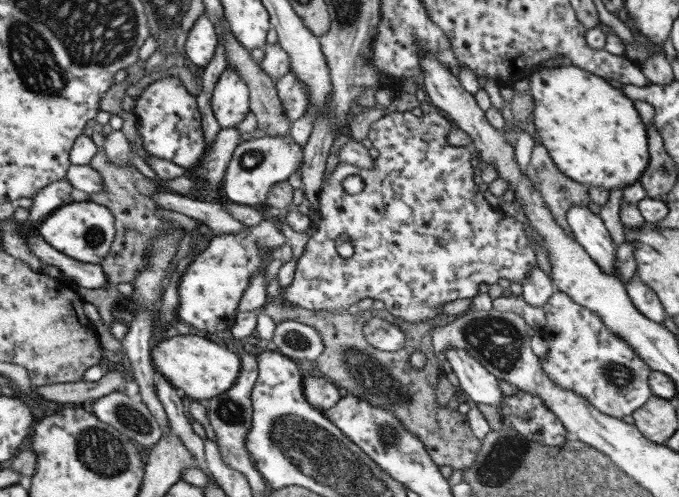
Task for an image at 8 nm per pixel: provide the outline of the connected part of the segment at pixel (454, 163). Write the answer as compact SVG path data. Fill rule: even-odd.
M431 110L429 113L423 113L421 117L405 112L390 112L383 115L378 120L372 122L368 127L367 138L371 142L372 148L378 152L378 156L374 159L374 166L370 168L359 168L352 164L337 163L329 177L322 177L322 188L318 194L320 221L317 224L314 234L309 236L307 243L303 248L301 256L296 260L293 280L282 292L282 300L284 304L292 304L295 307L306 308L308 311L323 310L339 310L350 304L355 304L362 298L370 298L371 300L381 300L385 310L397 318L401 318L405 322L419 322L433 318L439 314L436 310L440 304L457 300L473 298L479 292L479 285L496 284L499 279L506 279L509 282L521 284L521 280L525 278L526 272L534 267L535 254L533 253L533 245L527 241L524 225L516 221L513 217L507 217L496 206L493 201L486 196L486 193L479 191L477 184L473 182L473 166L475 164L475 156L470 148L455 147L447 143L447 131L453 127L453 123L448 120L444 114L438 110ZM347 176L359 176L363 182L362 190L357 194L347 194L340 186ZM349 242L353 248L353 254L349 258L342 258L335 251L338 243Z

